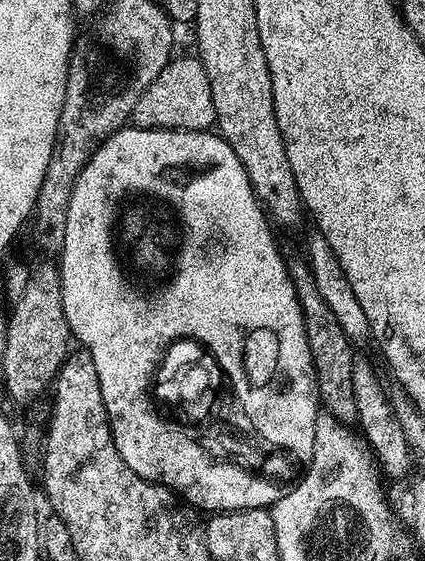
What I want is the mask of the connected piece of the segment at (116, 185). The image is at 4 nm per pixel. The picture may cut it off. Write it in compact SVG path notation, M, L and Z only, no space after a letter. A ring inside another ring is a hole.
M136 125L122 127L110 139L105 140L87 161L75 181L71 205L67 209L65 240L59 252L63 313L67 317L72 338L76 342L78 339L81 342L78 344L89 354L91 361L95 361L115 449L119 449L119 457L123 457L125 464L139 473L139 477L169 488L174 495L201 513L272 508L274 503L278 503L287 492L296 487L297 480L309 470L313 461L315 429L319 418L317 370L313 367L309 338L305 332L305 314L301 312L301 303L297 299L291 267L285 264L272 230L274 231L271 220L257 200L239 157L235 157L231 145L227 145L227 141L212 130L158 131L152 127ZM187 337L197 337L197 341L205 347L203 361L207 359L213 363L217 379L215 383L209 383L202 391L195 393L195 405L175 405L171 407L171 413L175 417L165 419L161 417L159 404L159 392L164 390L159 383L161 373L171 357L173 347L177 347L175 353L179 353L179 349L183 349L181 343Z

